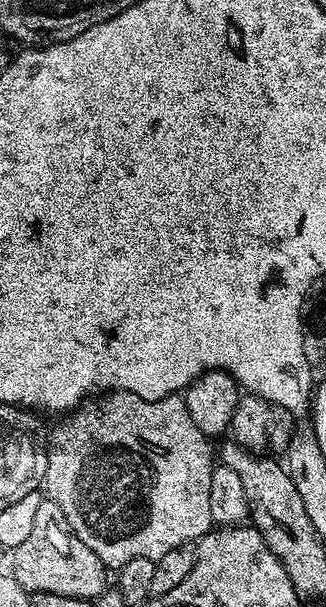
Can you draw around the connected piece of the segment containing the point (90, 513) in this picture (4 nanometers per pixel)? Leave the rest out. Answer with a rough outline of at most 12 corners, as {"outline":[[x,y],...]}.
{"outline":[[111,391],[47,441],[42,488],[105,568],[214,525],[183,395]]}

